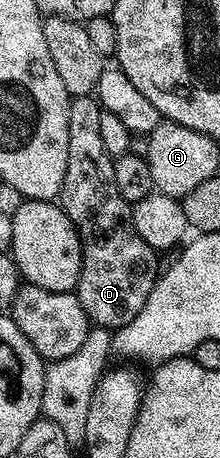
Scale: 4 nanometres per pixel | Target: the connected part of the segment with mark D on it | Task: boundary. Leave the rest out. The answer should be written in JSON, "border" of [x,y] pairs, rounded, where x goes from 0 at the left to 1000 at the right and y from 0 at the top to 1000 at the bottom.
{"border":[[[427,205],[336,210],[314,229],[314,360],[295,369],[295,395],[264,432],[286,463],[350,500],[377,546],[368,596],[336,640],[409,703],[436,714],[491,718],[586,710],[586,701],[605,701],[605,692],[659,675],[659,657],[677,657],[677,640],[695,640],[705,614],[732,598],[727,559],[650,524],[605,491],[600,445],[577,443],[550,421],[532,421],[532,395],[514,395],[518,367],[518,345],[459,310],[459,236],[445,214]]]}

